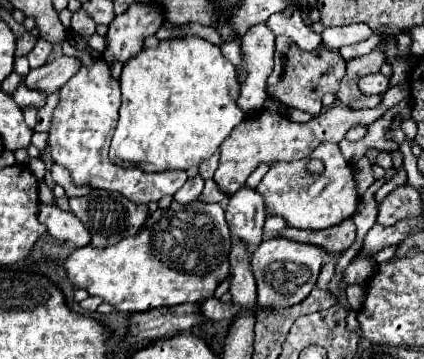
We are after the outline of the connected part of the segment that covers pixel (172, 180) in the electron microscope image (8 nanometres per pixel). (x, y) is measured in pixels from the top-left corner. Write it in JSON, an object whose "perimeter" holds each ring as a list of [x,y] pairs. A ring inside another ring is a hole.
{"perimeter":[[[95,58],[95,64],[81,68],[63,88],[59,104],[53,112],[53,124],[49,130],[49,152],[55,164],[69,170],[75,186],[93,186],[103,190],[115,190],[127,196],[135,204],[157,202],[167,194],[175,194],[185,182],[185,172],[159,172],[147,174],[137,168],[119,168],[109,162],[109,140],[117,124],[117,110],[121,104],[119,82],[111,78],[111,68]]]}

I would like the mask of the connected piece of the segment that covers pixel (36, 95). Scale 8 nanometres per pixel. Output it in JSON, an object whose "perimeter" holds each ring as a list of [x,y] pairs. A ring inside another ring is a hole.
{"perimeter":[[[21,78],[17,90],[13,92],[13,100],[19,104],[19,108],[25,108],[25,106],[33,106],[37,110],[41,110],[47,102],[47,94],[41,92],[41,90],[35,90],[35,88],[29,88],[25,84],[25,78]]]}

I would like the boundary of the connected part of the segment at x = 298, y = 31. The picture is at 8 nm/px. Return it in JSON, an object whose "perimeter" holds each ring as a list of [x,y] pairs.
{"perimeter":[[[299,10],[289,18],[283,16],[283,12],[277,12],[275,16],[269,16],[269,20],[265,24],[271,28],[271,32],[275,36],[287,35],[305,51],[316,49],[322,41],[321,34],[312,31],[305,25]]]}

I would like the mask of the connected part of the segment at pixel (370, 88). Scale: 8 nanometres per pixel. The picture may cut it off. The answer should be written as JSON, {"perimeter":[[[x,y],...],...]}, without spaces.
{"perimeter":[[[367,74],[359,80],[359,90],[363,94],[385,94],[389,90],[389,80],[383,74]]]}

